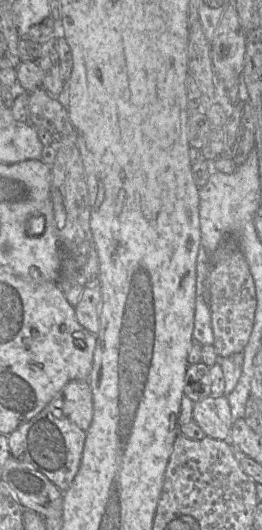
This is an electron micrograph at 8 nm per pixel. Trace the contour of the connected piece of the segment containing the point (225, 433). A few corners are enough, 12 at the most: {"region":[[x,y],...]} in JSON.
{"region":[[226,395],[195,402],[192,419],[205,436],[229,440]]}

